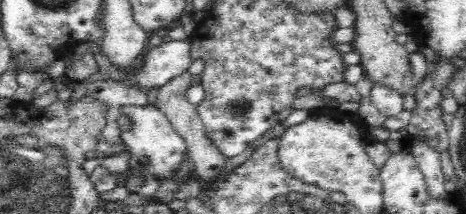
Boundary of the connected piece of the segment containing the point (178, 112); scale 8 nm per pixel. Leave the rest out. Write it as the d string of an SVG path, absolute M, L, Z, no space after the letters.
M187 70L182 72L178 77L173 77L159 89L154 104L167 116L173 129L186 141L188 156L194 165L193 174L203 181L203 185L207 185L222 177L227 172L226 169L231 168L232 162L230 157L221 155L219 150L205 138L203 122L196 110L196 105L190 103L185 96L187 89L193 84L192 75Z

